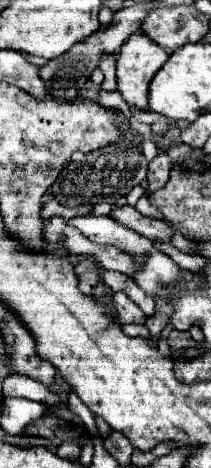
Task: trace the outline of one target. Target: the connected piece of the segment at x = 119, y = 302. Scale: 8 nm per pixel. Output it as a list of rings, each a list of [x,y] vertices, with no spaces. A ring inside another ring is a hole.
[[[117,291],[113,295],[113,305],[115,305],[115,315],[119,323],[145,323],[147,315],[139,309],[137,303],[133,303],[123,291]]]

